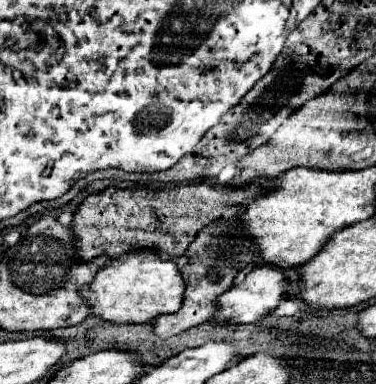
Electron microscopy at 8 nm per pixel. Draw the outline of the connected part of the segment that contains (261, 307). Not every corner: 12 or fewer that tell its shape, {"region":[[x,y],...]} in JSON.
{"region":[[255,267],[217,297],[215,323],[247,325],[287,289],[281,269]]}

